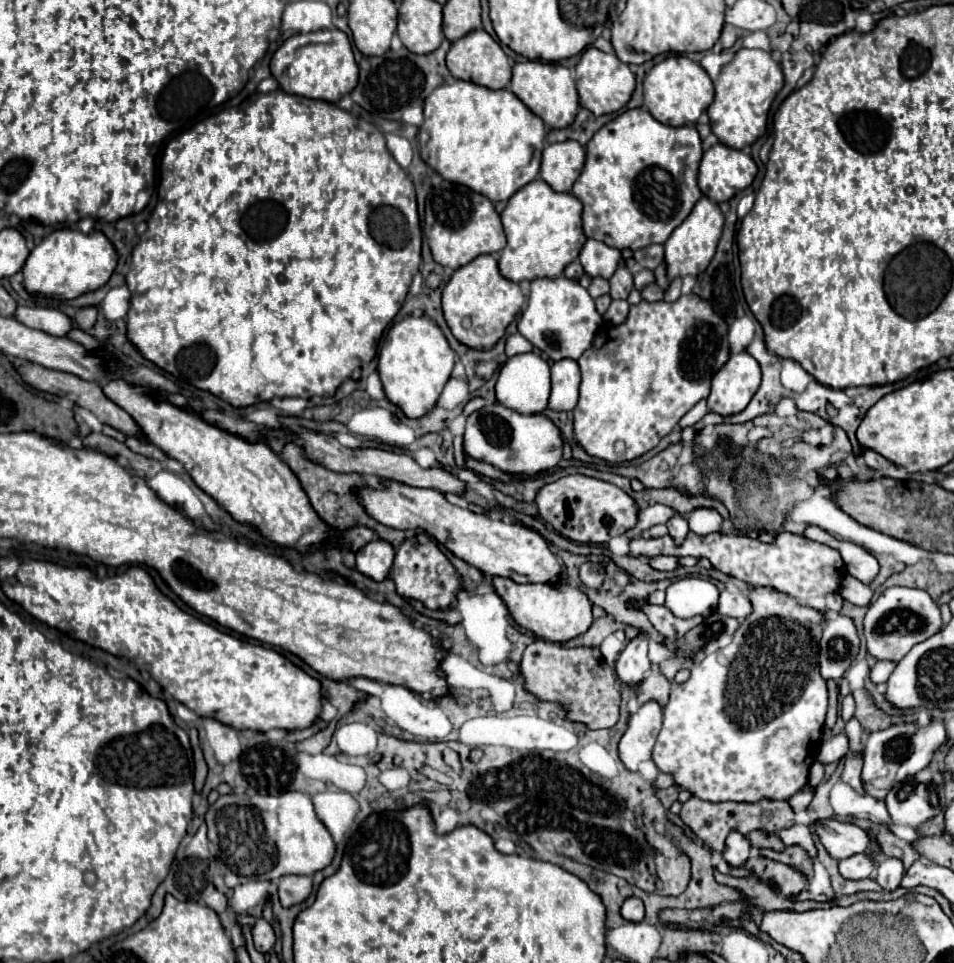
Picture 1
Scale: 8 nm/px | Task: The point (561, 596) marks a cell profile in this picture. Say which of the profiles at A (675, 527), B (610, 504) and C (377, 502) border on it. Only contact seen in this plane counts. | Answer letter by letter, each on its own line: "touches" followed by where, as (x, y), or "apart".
A: apart
B: apart
C: touches (528, 582)

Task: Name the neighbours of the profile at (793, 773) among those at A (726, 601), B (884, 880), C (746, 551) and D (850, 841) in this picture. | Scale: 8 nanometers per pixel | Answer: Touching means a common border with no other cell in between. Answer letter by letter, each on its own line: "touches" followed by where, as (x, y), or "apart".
A: touches (750, 612)
B: apart
C: touches (776, 589)
D: apart

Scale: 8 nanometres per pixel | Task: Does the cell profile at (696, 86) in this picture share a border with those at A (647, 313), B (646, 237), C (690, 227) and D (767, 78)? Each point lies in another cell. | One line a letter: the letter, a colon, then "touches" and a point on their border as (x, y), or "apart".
A: apart
B: touches (663, 122)
C: apart
D: touches (713, 96)

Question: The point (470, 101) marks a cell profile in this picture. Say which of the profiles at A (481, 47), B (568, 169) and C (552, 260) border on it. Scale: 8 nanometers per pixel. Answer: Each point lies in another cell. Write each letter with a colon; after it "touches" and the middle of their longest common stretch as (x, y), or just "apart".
A: touches (479, 84)
B: touches (541, 159)
C: touches (520, 188)

